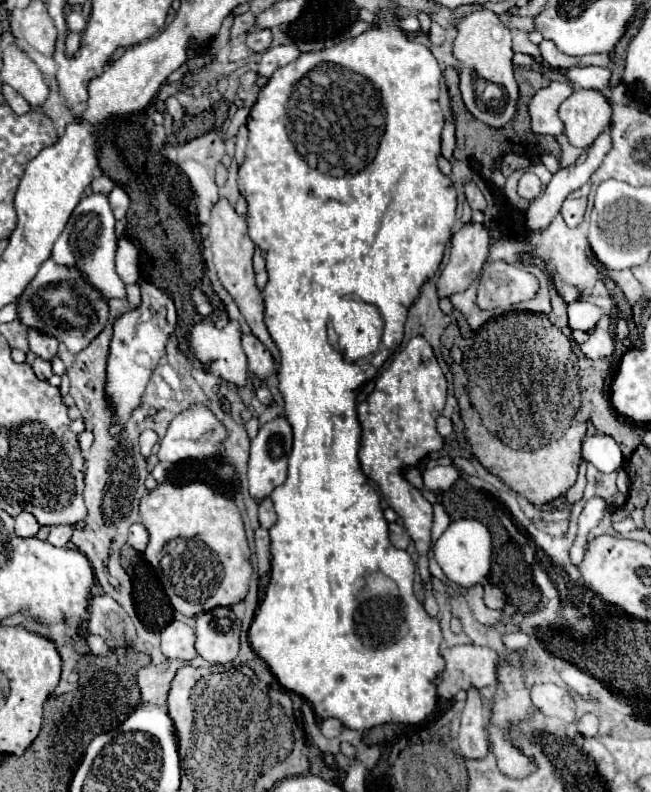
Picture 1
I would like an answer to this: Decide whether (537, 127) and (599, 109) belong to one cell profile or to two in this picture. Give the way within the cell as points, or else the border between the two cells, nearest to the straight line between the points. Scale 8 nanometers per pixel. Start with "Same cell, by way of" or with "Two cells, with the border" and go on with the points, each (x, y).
Two cells, with the border (563, 133), (563, 123), (559, 120), (558, 117), (558, 107), (566, 99), (568, 99), (570, 95), (572, 95), (574, 89)

